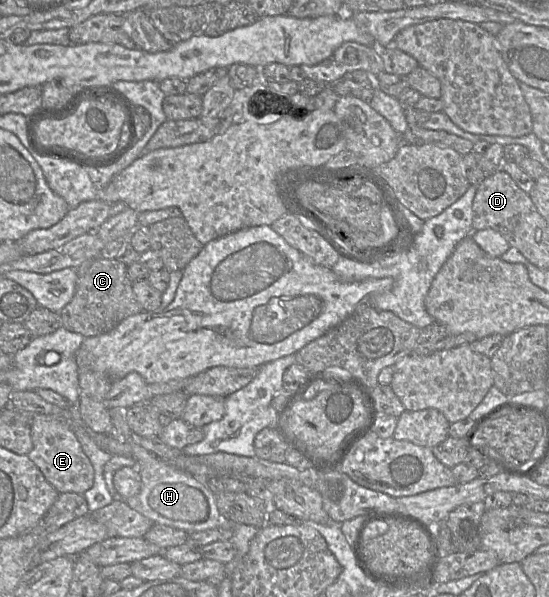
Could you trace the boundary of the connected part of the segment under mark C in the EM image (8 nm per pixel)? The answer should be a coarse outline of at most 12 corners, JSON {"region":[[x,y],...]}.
{"region":[[100,256],[61,310],[90,337],[141,311],[127,265]]}

